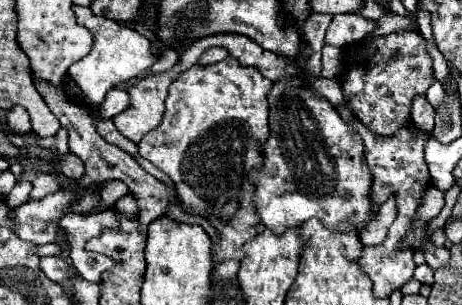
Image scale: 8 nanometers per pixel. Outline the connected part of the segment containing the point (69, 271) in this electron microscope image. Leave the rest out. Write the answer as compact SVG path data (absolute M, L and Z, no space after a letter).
M49 256L49 258L41 258L41 270L45 272L45 276L49 276L49 280L53 282L67 282L73 278L73 268L67 260L57 258L57 256Z

